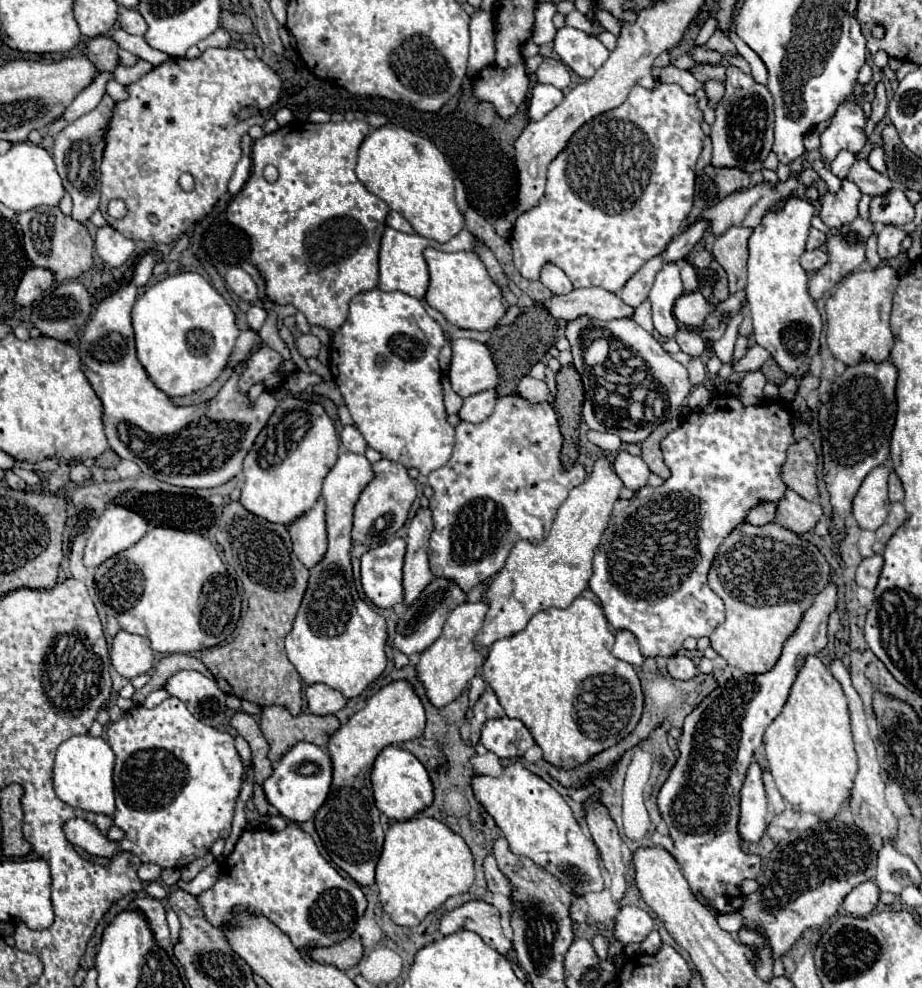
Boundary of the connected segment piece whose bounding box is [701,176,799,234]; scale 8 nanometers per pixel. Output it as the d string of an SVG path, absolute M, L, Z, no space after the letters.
M791 176L785 184L777 184L777 186L769 186L761 182L757 186L751 186L747 190L723 198L719 204L701 212L701 216L711 222L713 234L723 234L731 226L755 228L761 224L767 208L779 198L789 196L797 184L799 180L795 176Z

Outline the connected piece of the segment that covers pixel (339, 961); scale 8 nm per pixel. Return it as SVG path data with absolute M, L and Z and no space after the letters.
M353 932L347 940L327 946L327 948L313 948L311 958L319 964L333 964L339 970L347 970L351 966L357 966L357 962L363 956L361 938Z

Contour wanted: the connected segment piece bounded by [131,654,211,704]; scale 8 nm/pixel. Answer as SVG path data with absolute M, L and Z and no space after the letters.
M169 654L169 656L163 656L157 662L157 666L153 668L151 680L143 688L135 690L135 694L131 696L131 700L135 704L143 704L143 700L147 698L149 692L159 690L165 684L165 680L169 676L173 676L175 672L179 672L179 670L195 670L195 672L201 672L203 676L211 676L211 672L207 670L207 666L199 658L189 656L189 654Z

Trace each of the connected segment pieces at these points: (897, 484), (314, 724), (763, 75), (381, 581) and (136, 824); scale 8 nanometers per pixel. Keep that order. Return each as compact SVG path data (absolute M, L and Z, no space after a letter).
M895 472L889 474L889 500L891 502L901 502L903 500L903 488L901 488L901 480L897 478Z
M269 706L261 710L259 728L269 742L269 760L273 764L289 752L297 742L311 742L315 746L327 746L329 736L339 728L335 716L317 716L317 714L299 714L291 716L289 710L281 706Z
M729 32L729 40L735 44L737 52L749 62L749 66L751 66L751 76L753 76L757 82L767 84L767 70L765 70L765 64L761 62L761 58L759 58L735 32Z
M405 540L381 544L361 558L361 584L365 596L379 608L391 608L403 602L401 568L405 556Z
M167 698L165 702L161 702L159 706L155 706L153 710L145 708L145 706L135 706L131 710L127 710L123 714L121 720L113 722L107 726L107 738L109 738L109 746L115 752L117 760L115 760L115 770L113 770L113 784L115 784L115 814L113 814L113 822L117 828L121 828L125 832L123 840L115 842L117 846L117 854L121 852L131 852L135 856L139 856L141 862L149 862L149 864L157 864L161 868L183 868L187 864L191 864L195 858L205 856L211 850L211 844L217 838L227 838L229 830L231 830L231 820L233 820L233 812L235 812L235 802L241 790L241 774L243 774L243 766L241 760L237 756L235 744L233 744L233 736L227 732L221 732L217 728L211 728L203 722L199 722L189 710L187 706L179 700L179 698Z

